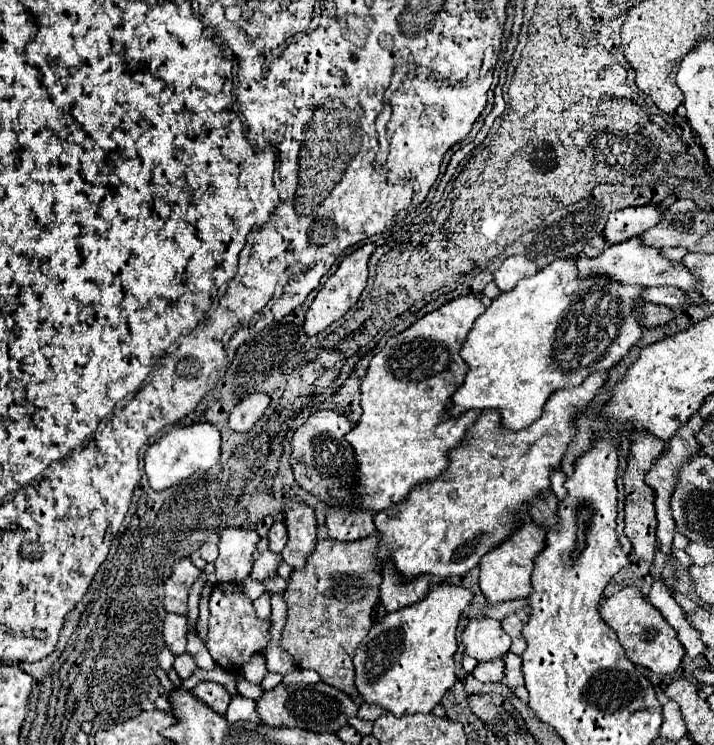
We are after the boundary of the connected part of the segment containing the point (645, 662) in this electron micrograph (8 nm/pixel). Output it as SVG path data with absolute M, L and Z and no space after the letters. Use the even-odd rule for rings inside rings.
M628 586L628 588L622 588L620 592L612 594L610 598L606 598L600 604L600 616L618 634L618 640L620 640L622 648L626 650L626 656L634 664L646 666L648 670L662 674L662 676L676 672L676 668L680 666L680 662L684 658L684 648L678 642L674 628L668 626L668 622L662 618L662 612L658 608L654 608L642 596L640 590Z

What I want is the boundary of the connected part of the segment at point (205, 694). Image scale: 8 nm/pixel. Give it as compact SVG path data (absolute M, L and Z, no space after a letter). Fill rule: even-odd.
M200 682L194 690L192 696L202 700L206 706L210 706L216 714L226 714L226 708L230 704L230 696L222 684L216 682Z

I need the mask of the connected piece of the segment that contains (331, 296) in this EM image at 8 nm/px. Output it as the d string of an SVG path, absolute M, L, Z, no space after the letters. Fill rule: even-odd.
M381 237L375 242L364 244L362 248L358 248L356 252L352 252L348 258L342 260L342 264L338 266L338 270L326 280L326 284L322 286L322 290L316 294L310 310L306 312L306 318L304 318L304 334L306 336L316 336L318 332L326 330L332 322L336 322L338 318L342 318L356 302L358 302L358 296L362 294L362 290L366 288L366 278L368 278L368 258L370 254L378 248L386 244L387 238Z

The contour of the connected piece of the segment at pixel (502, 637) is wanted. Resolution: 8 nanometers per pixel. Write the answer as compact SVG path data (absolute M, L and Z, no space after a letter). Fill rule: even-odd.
M492 618L472 620L462 632L462 642L466 646L466 654L476 658L478 662L506 656L512 644L510 636L502 630L502 624Z

